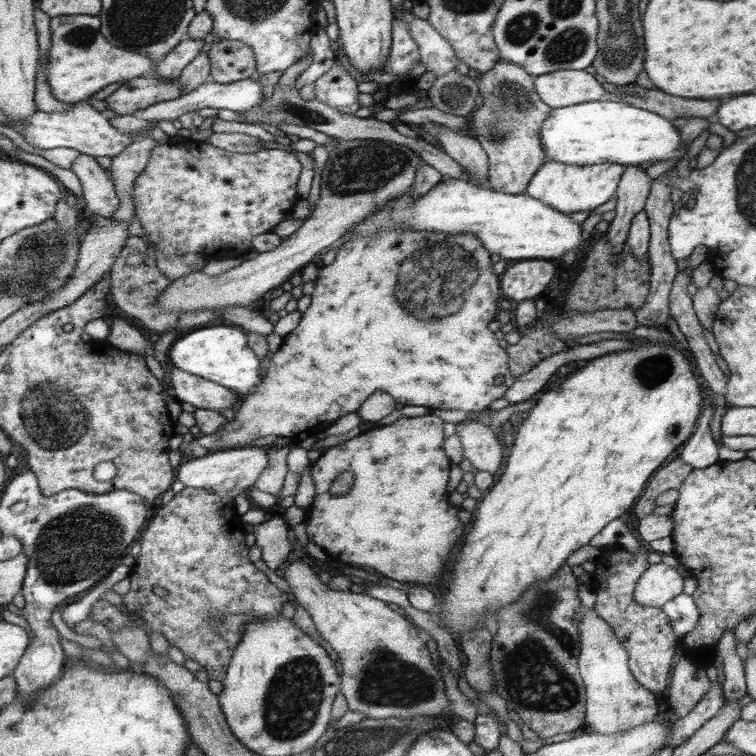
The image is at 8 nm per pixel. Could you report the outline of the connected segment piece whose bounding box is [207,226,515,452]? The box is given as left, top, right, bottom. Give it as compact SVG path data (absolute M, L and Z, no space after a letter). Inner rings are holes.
M413 226L381 228L371 236L353 236L345 240L345 244L337 244L335 260L329 266L323 264L317 268L311 304L301 314L299 326L289 332L279 350L265 360L267 372L255 386L255 394L243 396L235 406L233 420L209 434L215 436L217 442L207 450L223 452L247 448L253 440L269 434L301 442L325 432L337 418L359 412L365 398L377 390L387 392L401 406L469 414L489 408L489 402L503 398L505 390L515 380L507 368L505 350L489 330L489 324L497 320L497 308L503 300L499 286L501 276L495 274L489 256L491 252L483 248L481 240L471 232L449 234L415 230ZM495 378L503 378L503 382L495 384Z

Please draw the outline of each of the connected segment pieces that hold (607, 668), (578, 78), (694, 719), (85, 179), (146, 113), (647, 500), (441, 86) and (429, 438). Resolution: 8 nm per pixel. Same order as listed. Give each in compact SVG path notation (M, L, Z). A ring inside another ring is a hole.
M591 608L583 612L581 624L579 624L579 674L585 682L585 724L583 728L589 728L591 734L615 734L621 730L635 728L647 720L653 720L657 712L657 698L653 692L643 688L629 670L629 654L619 644L619 640L613 634L613 628L597 616L597 612Z
M559 70L535 78L535 92L549 108L571 108L603 102L607 90L585 70Z
M717 680L711 682L709 690L705 692L705 696L695 704L695 708L679 718L675 724L673 724L673 736L669 740L669 746L671 748L677 748L683 740L687 740L695 730L699 730L709 718L713 718L719 708L725 704L725 698L723 698L723 684L719 684Z
M79 154L69 168L81 182L83 198L87 204L87 212L95 212L103 218L109 218L119 208L119 198L113 186L111 176L105 168L97 164L97 158L89 158L87 154Z
M251 78L247 80L239 80L235 84L215 84L215 82L205 82L201 86L197 86L195 90L191 90L189 94L183 94L181 98L175 98L175 100L165 100L165 102L157 102L157 104L151 104L147 108L141 108L129 116L135 116L139 120L149 120L149 122L157 122L157 120L187 120L191 114L199 112L201 108L223 108L223 110L233 110L233 112L251 112L251 110L257 110L261 108L261 104L265 102L263 98L263 88L259 82L253 82Z
M675 458L673 462L665 464L657 472L653 472L653 476L647 480L643 494L639 496L639 500L633 506L633 516L645 518L645 516L653 514L653 510L657 508L657 504L655 504L657 496L663 492L669 492L669 490L679 490L691 470L693 470L693 466L685 464L681 458Z
M451 70L443 76L437 76L427 90L431 104L447 114L469 116L475 110L475 96L479 96L479 86L473 78Z
M415 416L415 418L399 418L389 426L375 426L369 432L361 432L359 436L339 444L325 448L321 456L311 464L311 478L315 484L315 500L307 508L305 532L309 542L317 544L329 560L339 564L359 564L369 566L377 574L385 578L397 580L399 584L423 584L429 588L437 588L441 580L441 572L445 562L449 560L451 548L465 534L467 526L455 518L457 508L449 506L445 484L447 474L451 470L451 462L443 452L443 422L437 416ZM351 470L355 480L349 492L343 496L329 494L331 480L339 474Z

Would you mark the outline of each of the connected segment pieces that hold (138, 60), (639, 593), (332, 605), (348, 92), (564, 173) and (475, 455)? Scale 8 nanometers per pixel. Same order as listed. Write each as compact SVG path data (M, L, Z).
M55 16L49 22L51 48L47 56L47 82L53 98L63 104L85 100L109 84L129 82L133 78L149 78L157 70L157 62L145 52L117 48L101 34L99 16Z
M649 564L649 568L639 576L635 584L633 598L643 606L663 608L669 600L677 598L683 590L683 576L677 568L661 564Z
M299 558L285 562L283 580L295 596L297 606L301 606L309 614L317 634L337 652L341 664L341 694L347 700L349 712L361 712L365 720L381 720L389 716L405 718L413 714L437 716L447 712L449 702L443 696L443 680L439 678L439 674L435 674L429 652L425 648L425 640L429 640L429 634L425 630L415 628L407 618L387 608L387 602L383 600L375 600L367 594L355 594L349 590L335 590L329 584L323 584Z
M329 68L321 78L317 78L313 84L315 98L343 114L351 114L359 110L357 104L357 82L351 78L349 70L345 68Z
M545 160L541 168L533 174L533 178L527 184L527 196L533 196L541 200L543 204L563 212L579 212L579 210L589 210L593 212L597 206L609 202L609 198L615 194L617 184L625 168L621 164L587 164L587 166L577 166L577 164L563 164L557 160Z
M463 422L453 424L455 434L463 446L463 460L471 464L477 472L497 472L503 460L503 442L497 440L493 430L479 422Z

